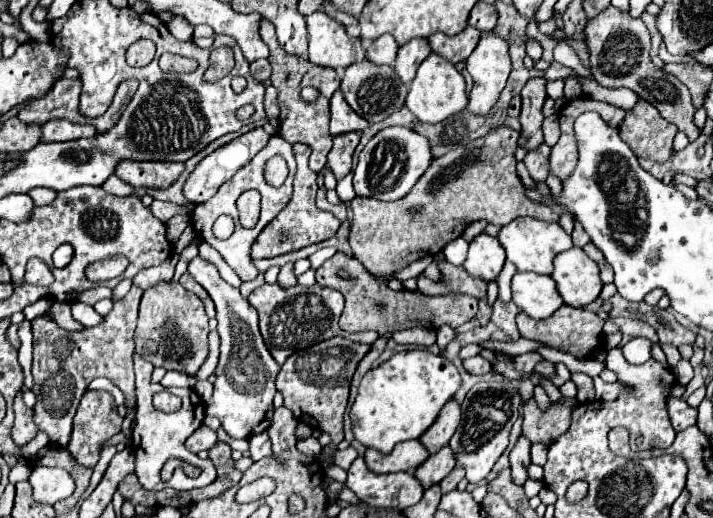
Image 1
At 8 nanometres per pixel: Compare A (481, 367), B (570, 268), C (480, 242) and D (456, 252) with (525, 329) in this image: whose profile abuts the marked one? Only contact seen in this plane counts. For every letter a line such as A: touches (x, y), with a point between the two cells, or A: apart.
A: apart
B: touches (573, 306)
C: apart
D: apart

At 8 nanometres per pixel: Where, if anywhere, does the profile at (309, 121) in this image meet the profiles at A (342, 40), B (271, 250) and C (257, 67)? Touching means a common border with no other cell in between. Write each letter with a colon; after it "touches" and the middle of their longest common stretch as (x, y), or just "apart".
A: touches (319, 65)
B: touches (309, 155)
C: touches (270, 67)

